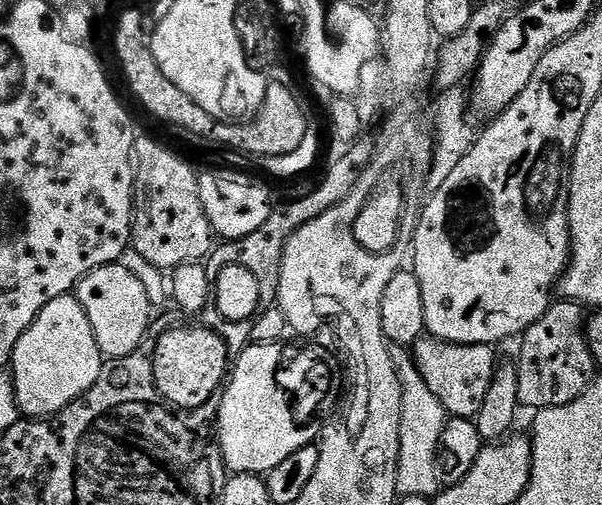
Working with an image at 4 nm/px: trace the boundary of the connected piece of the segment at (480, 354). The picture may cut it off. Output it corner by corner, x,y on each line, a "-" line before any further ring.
425,336
414,347
414,359
427,387
441,401
447,413
452,418
472,420
482,408
482,400
486,400
486,392
490,392
490,384
496,375
498,357
494,351
492,346
463,346

